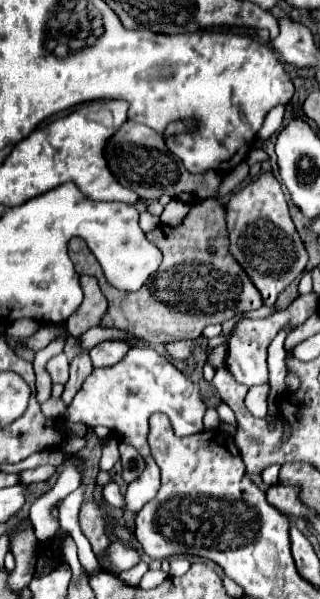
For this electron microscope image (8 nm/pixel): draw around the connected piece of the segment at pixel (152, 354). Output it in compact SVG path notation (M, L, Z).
M140 347L130 349L114 367L94 369L66 411L66 419L70 423L84 423L88 427L106 425L112 435L136 447L138 453L144 457L146 467L142 475L128 485L128 491L124 495L124 513L138 513L158 493L160 469L154 463L148 447L148 417L158 411L170 417L176 435L194 435L204 429L202 417L206 405L200 399L198 385L184 377L158 351Z

